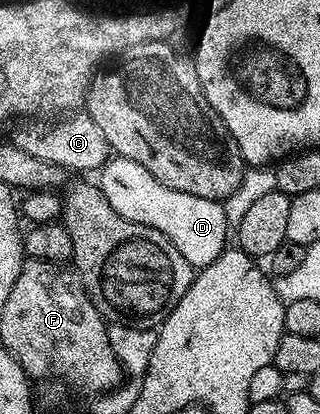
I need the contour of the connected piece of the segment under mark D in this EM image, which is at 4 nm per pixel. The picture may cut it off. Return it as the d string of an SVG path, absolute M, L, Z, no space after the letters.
M109 158L98 172L98 186L110 205L114 205L114 211L122 213L126 221L138 221L138 225L150 225L150 229L166 233L166 237L170 237L178 253L186 257L193 269L218 261L218 257L229 246L230 224L223 202L170 189L162 185L162 181L153 177L145 167L138 165L138 161Z

